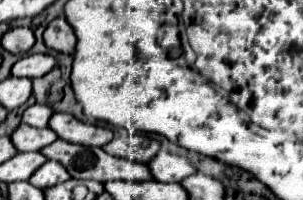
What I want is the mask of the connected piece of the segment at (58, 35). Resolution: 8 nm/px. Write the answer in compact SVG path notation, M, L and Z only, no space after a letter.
M61 16L61 18L55 18L45 34L43 34L43 40L45 40L45 46L55 50L55 52L63 52L63 54L73 54L75 50L75 32L73 28L67 24L67 20Z

